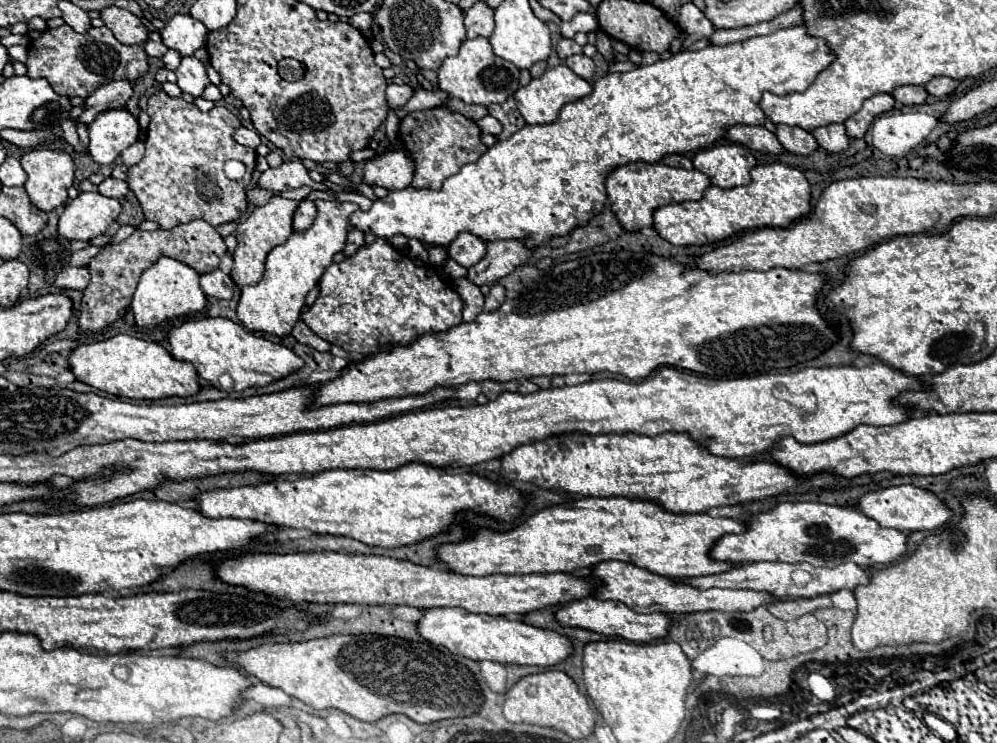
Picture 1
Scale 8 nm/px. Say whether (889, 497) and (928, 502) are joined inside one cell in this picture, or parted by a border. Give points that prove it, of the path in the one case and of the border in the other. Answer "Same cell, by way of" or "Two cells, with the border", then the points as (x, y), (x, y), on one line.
Same cell, by way of (917, 504)

